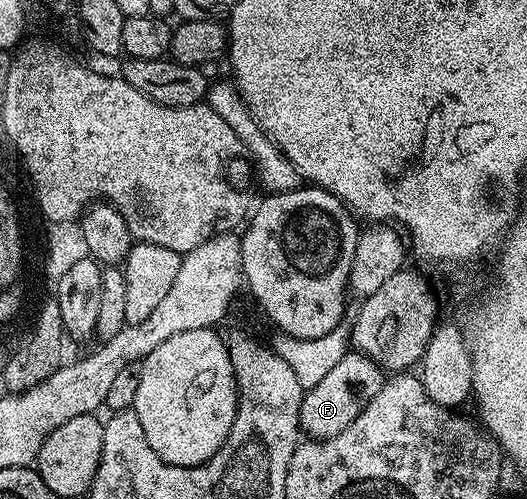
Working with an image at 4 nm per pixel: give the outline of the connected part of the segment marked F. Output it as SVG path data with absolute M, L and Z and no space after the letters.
M347 351L331 370L312 389L303 394L299 412L299 428L308 438L316 441L328 441L333 435L341 435L349 423L361 415L364 407L381 391L385 380L385 370L374 359L358 351Z

